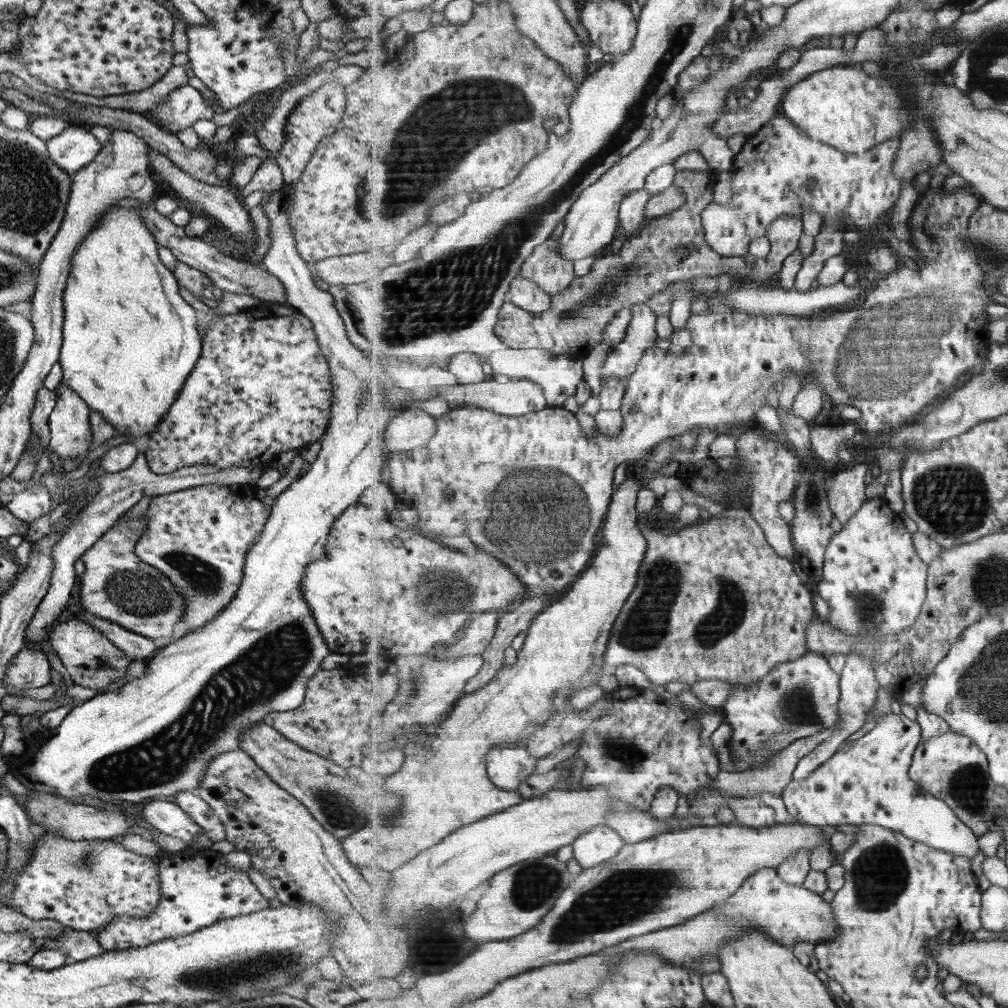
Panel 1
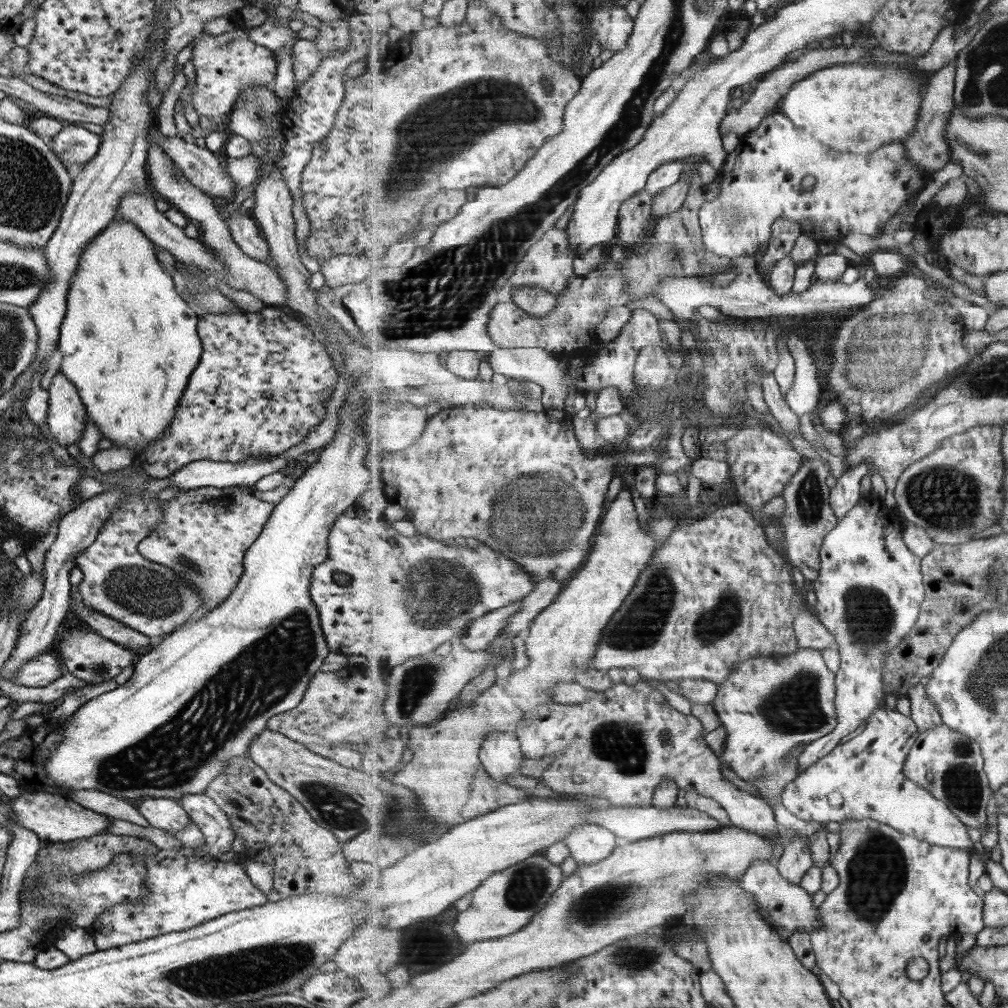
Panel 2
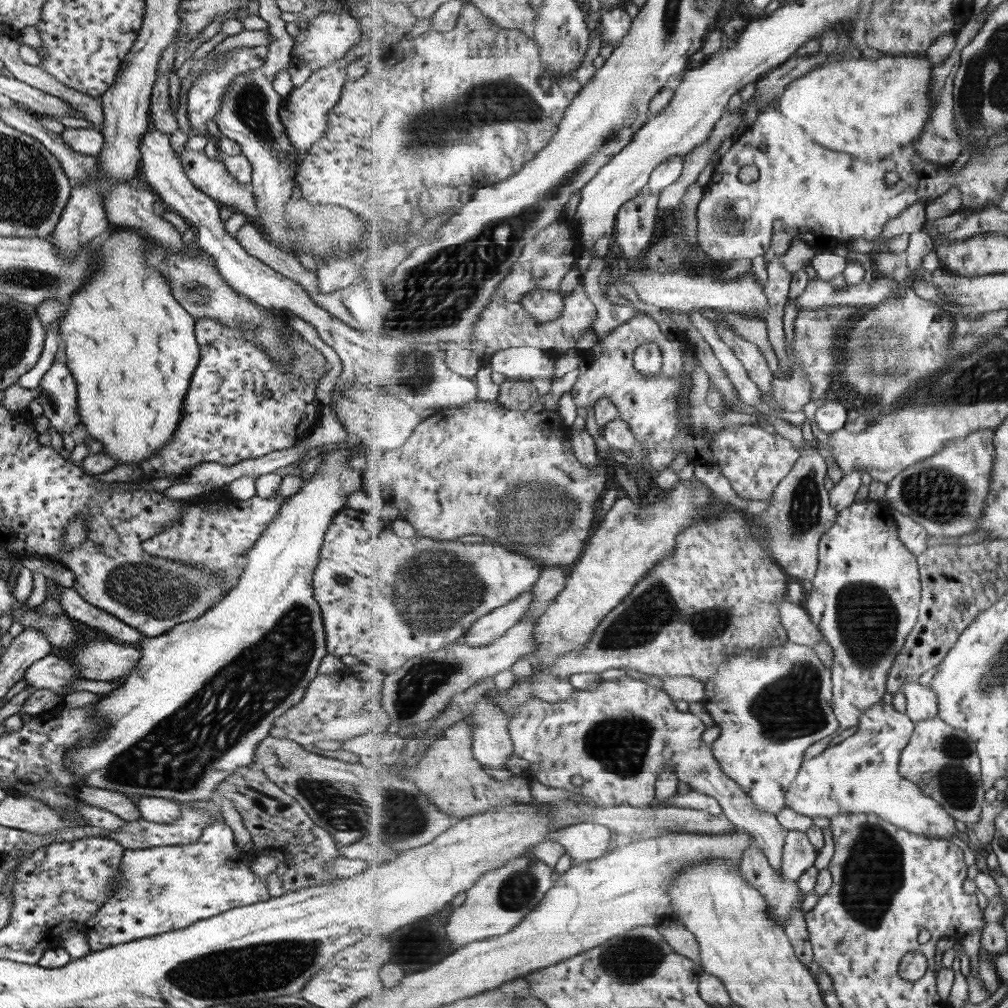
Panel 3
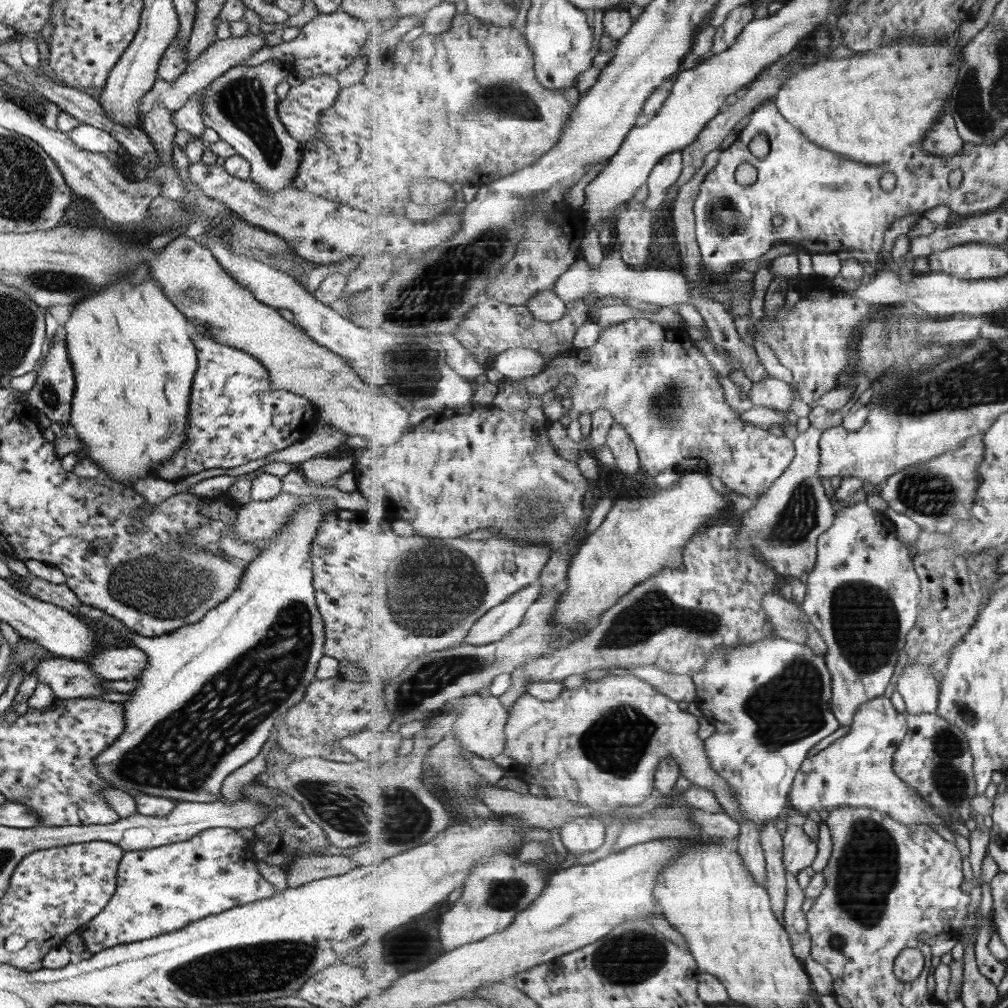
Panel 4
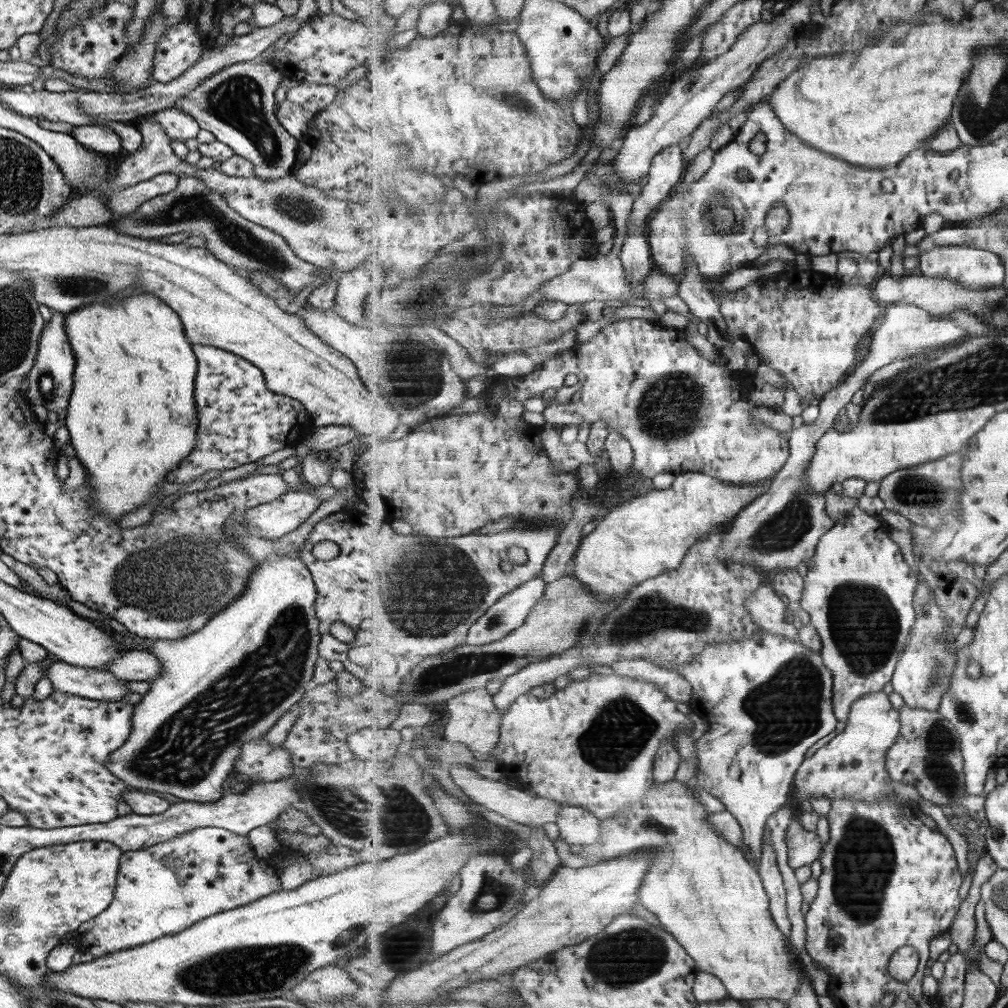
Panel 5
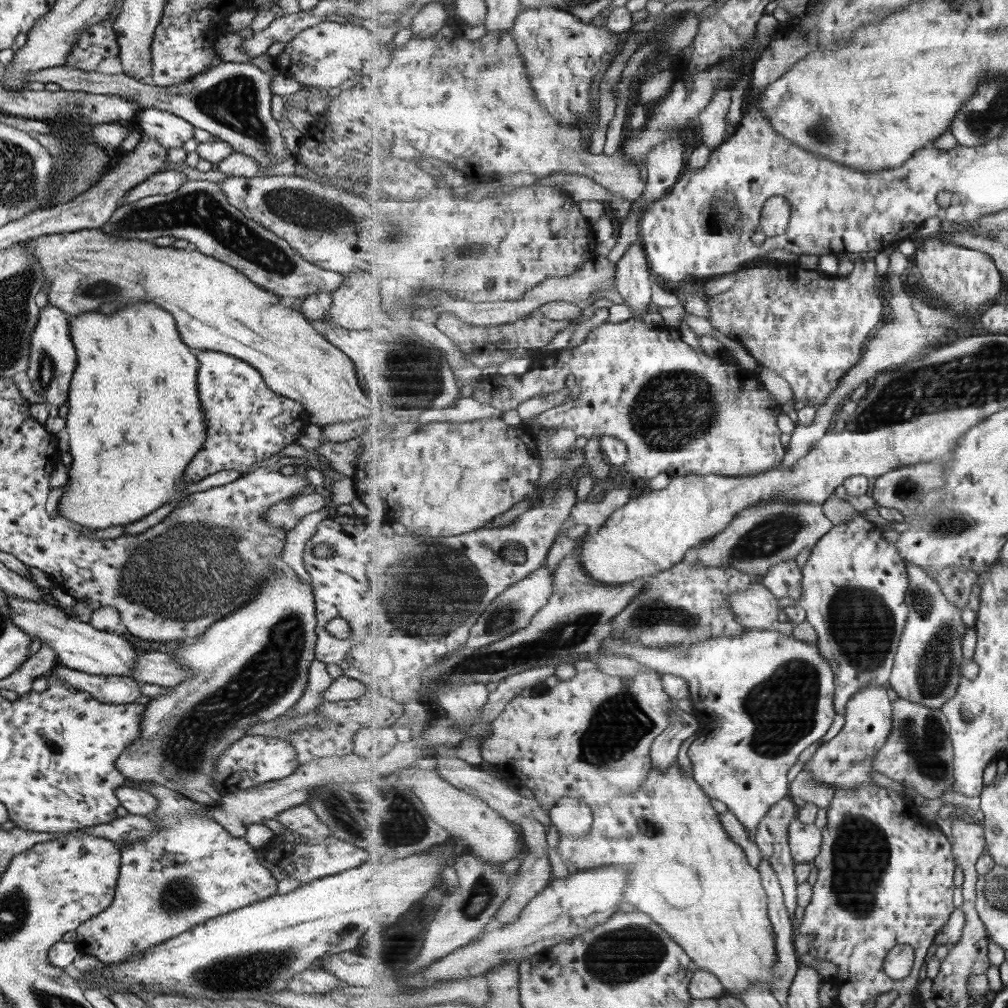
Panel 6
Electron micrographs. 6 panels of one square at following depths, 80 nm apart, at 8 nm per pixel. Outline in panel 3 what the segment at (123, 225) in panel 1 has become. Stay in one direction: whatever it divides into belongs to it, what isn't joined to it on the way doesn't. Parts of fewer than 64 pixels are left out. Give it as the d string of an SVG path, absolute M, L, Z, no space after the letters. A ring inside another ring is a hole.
M116 231L106 236L103 243L97 245L94 254L94 271L88 276L77 290L74 290L71 298L68 300L68 309L62 321L58 322L58 333L63 340L63 350L65 351L65 367L71 373L76 385L77 398L77 416L79 416L79 425L82 425L86 434L102 444L101 453L112 456L120 464L130 464L137 473L137 464L145 460L150 454L156 453L173 435L179 416L181 416L181 402L185 396L185 390L189 388L191 374L199 361L199 347L195 340L194 318L182 308L182 306L173 298L169 283L160 275L160 272L153 267L147 266L145 256L145 242L143 238L130 231Z

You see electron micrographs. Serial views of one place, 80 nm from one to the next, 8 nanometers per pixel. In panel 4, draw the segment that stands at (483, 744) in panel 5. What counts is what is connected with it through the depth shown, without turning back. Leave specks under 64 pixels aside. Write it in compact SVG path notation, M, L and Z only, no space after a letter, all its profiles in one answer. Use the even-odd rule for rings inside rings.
M480 690L455 700L454 704L458 712L458 721L451 731L458 736L464 750L485 760L493 760L495 756L504 754L507 744L505 729L509 721L510 708L500 701L500 697L491 695L487 690Z

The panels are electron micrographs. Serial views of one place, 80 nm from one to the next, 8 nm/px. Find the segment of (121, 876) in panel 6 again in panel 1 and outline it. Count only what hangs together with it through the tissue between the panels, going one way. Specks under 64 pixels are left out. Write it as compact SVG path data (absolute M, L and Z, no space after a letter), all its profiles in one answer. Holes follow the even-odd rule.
M179 791L174 794L175 804L183 810L203 830L203 834L213 843L225 840L225 829L209 808L195 792ZM211 850L164 853L153 859L159 879L159 901L148 916L118 916L98 930L97 942L106 950L125 950L147 946L166 938L185 936L215 924L218 920L251 914L268 908L255 885L244 872L227 868L223 855Z

